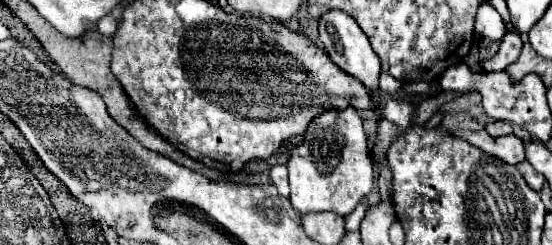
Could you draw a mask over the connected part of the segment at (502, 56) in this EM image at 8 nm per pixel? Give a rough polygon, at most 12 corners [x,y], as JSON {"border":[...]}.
{"border":[[506,33],[498,53],[482,71],[502,71],[520,55],[520,35]]}

